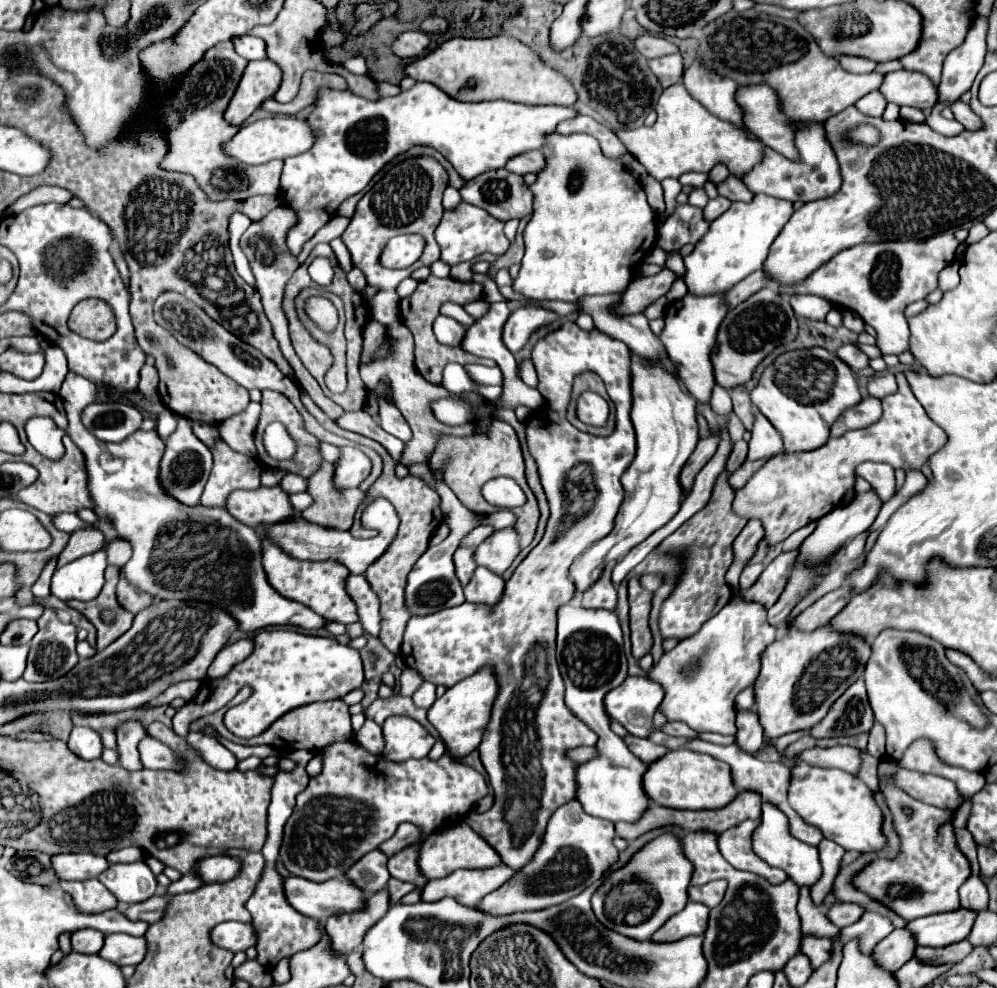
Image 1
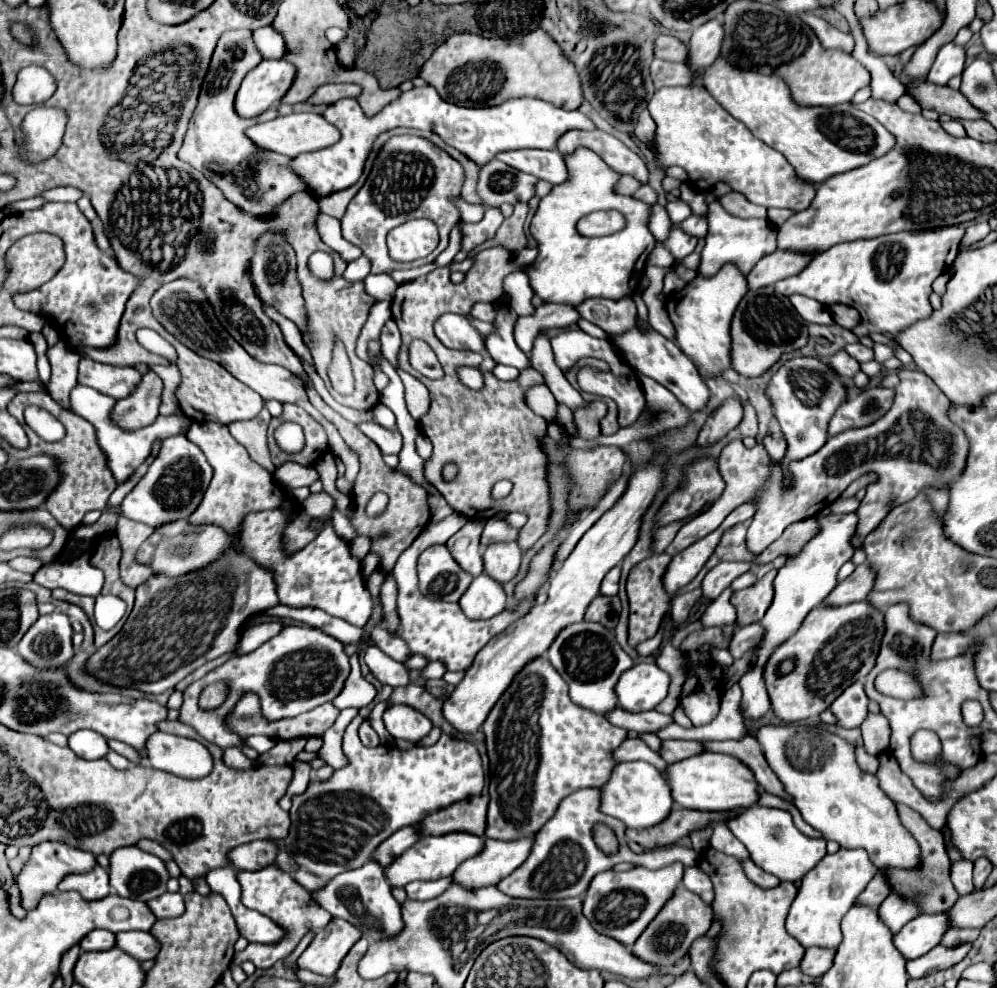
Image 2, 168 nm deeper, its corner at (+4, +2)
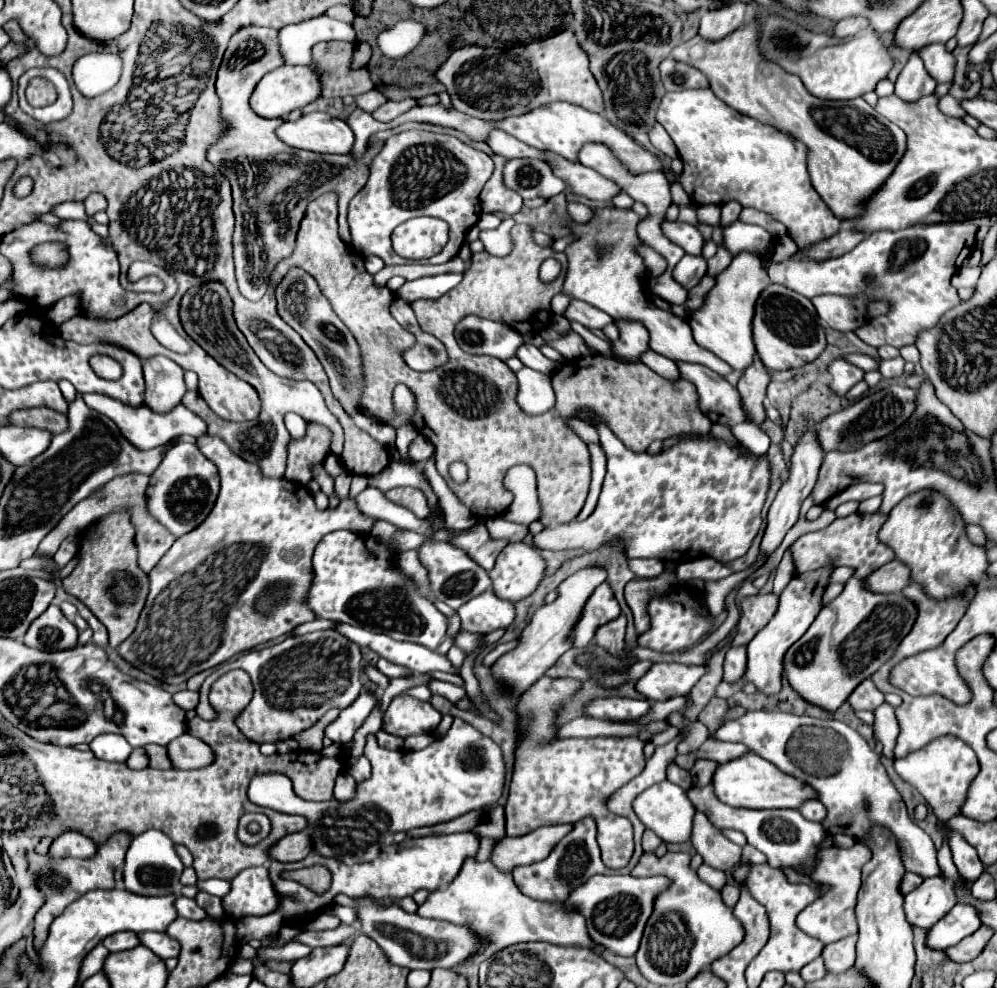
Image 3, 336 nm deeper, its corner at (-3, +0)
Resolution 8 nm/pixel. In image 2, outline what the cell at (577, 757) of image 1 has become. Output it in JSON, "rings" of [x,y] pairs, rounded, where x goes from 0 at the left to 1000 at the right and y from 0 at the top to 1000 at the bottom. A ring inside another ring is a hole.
{"rings":[[[644,747],[628,749],[628,751],[618,759],[616,765],[618,765],[620,771],[628,771],[628,769],[646,769],[646,771],[652,771],[652,773],[656,773],[662,781],[668,781],[668,777],[670,777],[670,771],[664,769],[658,761],[654,761]]]}

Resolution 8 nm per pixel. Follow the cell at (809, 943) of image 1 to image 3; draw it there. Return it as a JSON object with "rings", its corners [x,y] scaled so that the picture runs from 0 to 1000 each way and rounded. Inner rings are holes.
{"rings":[[[862,852],[856,858],[838,858],[838,856],[825,858],[825,862],[821,862],[819,879],[813,883],[813,889],[827,895],[831,901],[823,909],[819,909],[815,915],[811,915],[805,923],[801,923],[799,939],[823,951],[825,955],[840,953],[848,947],[856,947],[858,945],[856,919],[858,919],[860,903],[864,899],[864,879],[874,870],[874,866],[876,866],[874,860]]]}

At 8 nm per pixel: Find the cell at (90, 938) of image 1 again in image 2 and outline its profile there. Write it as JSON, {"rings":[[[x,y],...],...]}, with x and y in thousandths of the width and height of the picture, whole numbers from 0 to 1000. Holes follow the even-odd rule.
{"rings":[[[92,941],[88,947],[82,949],[80,953],[80,960],[82,962],[108,962],[108,960],[114,960],[116,957],[116,945],[114,943],[108,943],[108,941]]]}

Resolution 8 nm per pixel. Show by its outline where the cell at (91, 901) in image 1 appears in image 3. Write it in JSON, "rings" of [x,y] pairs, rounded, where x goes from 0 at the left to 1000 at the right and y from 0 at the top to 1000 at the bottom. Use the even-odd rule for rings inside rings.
{"rings":[[[115,844],[113,850],[109,850],[107,854],[99,856],[95,868],[89,870],[79,870],[79,868],[67,868],[67,870],[49,870],[47,866],[37,866],[33,862],[29,862],[29,883],[35,887],[37,897],[41,899],[43,907],[45,907],[45,915],[43,919],[37,923],[35,927],[35,957],[39,957],[45,947],[47,947],[47,939],[51,935],[51,931],[63,923],[63,919],[67,915],[71,915],[73,911],[77,911],[79,907],[87,905],[89,901],[109,901],[115,899],[115,874],[123,874],[125,870],[125,862],[129,858],[131,848],[127,844]]]}

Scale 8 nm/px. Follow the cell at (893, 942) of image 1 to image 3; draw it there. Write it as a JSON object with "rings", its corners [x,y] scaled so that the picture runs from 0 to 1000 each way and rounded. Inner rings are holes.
{"rings":[[[972,915],[956,917],[936,939],[930,941],[928,957],[934,962],[950,962],[982,939],[982,927]]]}

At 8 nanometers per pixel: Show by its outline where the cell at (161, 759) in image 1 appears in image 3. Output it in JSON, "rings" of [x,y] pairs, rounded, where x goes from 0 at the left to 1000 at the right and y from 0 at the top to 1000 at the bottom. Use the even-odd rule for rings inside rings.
{"rings":[[[184,743],[172,749],[172,753],[168,755],[168,763],[174,777],[180,777],[180,779],[208,777],[216,769],[216,761],[212,759],[212,755],[208,755],[204,749],[192,743]]]}

